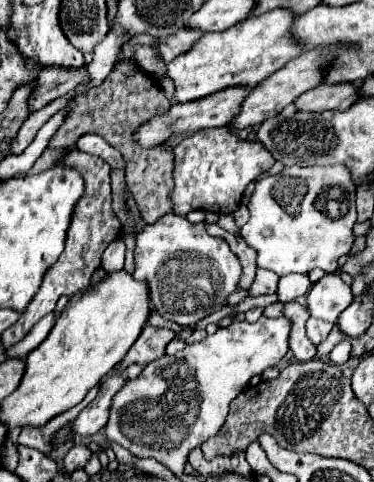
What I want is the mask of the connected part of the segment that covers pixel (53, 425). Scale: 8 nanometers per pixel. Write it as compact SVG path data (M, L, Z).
M94 386L78 406L70 408L66 414L62 412L62 414L54 416L54 418L48 420L44 426L38 426L38 428L26 426L26 428L22 428L22 432L20 432L20 436L18 436L18 442L24 444L24 446L32 446L32 448L36 448L36 450L40 450L40 452L44 452L44 454L50 454L54 432L60 430L64 424L72 422L72 420L80 414L80 410L86 408L86 406L96 398L96 392L98 392L98 386Z

